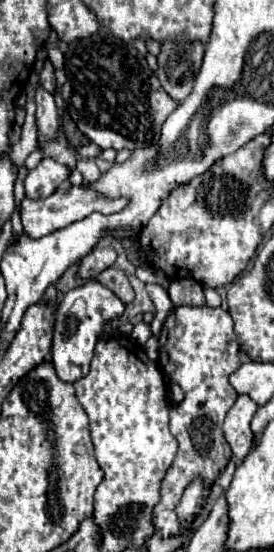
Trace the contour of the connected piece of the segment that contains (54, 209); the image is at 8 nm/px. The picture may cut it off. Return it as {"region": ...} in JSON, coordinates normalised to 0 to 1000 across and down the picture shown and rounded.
{"region":[[[248,337],[241,344],[204,344],[190,355],[175,355],[168,362],[88,362],[80,366],[80,406],[88,406],[88,420],[102,420],[124,431],[153,431],[182,420],[197,420],[197,413],[234,413],[241,406],[263,406],[270,399],[299,399],[314,395],[328,384],[372,384],[372,388],[416,388],[438,384],[460,373],[460,359],[431,359],[431,362],[387,362],[380,355],[358,355],[358,348],[307,341],[307,337]]]}

